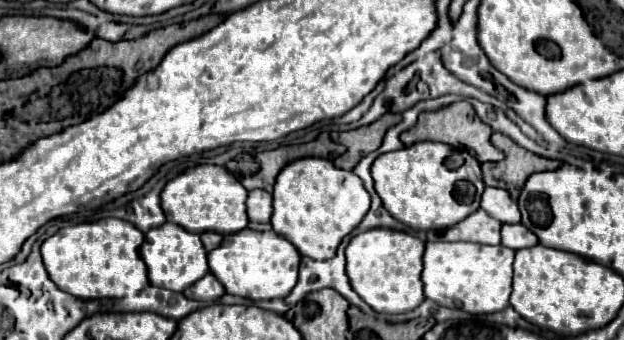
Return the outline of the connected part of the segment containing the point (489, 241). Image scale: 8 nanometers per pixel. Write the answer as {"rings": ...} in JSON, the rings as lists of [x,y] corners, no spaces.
{"rings":[[[477,209],[457,225],[437,233],[429,235],[433,241],[473,241],[473,243],[485,243],[485,245],[499,245],[501,237],[501,223],[487,215],[483,209]]]}

